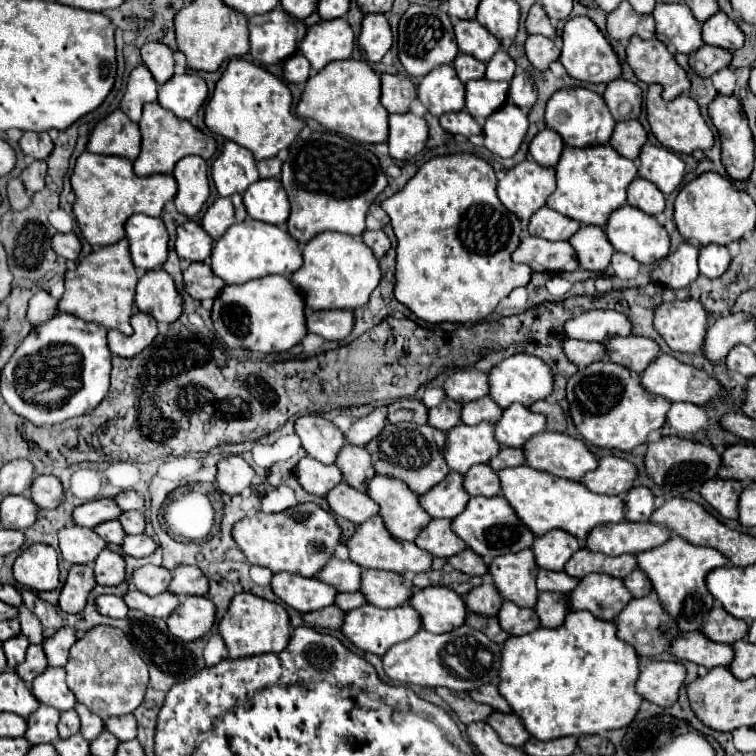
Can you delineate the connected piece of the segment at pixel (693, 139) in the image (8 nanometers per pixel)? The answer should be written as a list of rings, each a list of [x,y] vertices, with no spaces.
[[[652,84],[646,94],[646,112],[648,112],[650,130],[658,138],[658,142],[664,148],[680,152],[680,154],[692,154],[694,150],[708,150],[708,146],[714,144],[714,136],[712,136],[712,130],[708,128],[706,120],[702,118],[698,104],[686,94],[680,94],[674,100],[666,102],[666,100],[662,100],[660,92],[662,92],[660,84]]]

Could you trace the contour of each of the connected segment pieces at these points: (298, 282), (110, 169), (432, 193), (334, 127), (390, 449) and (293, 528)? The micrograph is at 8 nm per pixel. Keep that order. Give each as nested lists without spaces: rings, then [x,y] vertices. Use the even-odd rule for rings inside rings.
[[[322,232],[304,246],[304,264],[290,276],[312,310],[356,310],[364,306],[378,286],[382,274],[378,260],[362,240],[344,236],[340,232]]]
[[[82,152],[76,160],[76,166],[72,170],[70,176],[70,184],[72,190],[76,194],[74,200],[74,216],[78,222],[78,228],[82,232],[82,236],[86,238],[88,244],[98,244],[98,246],[108,246],[118,242],[120,238],[124,238],[124,222],[132,216],[132,214],[146,214],[146,216],[160,216],[164,210],[164,204],[168,200],[174,198],[176,194],[176,180],[170,174],[154,174],[154,176],[146,176],[140,178],[134,174],[132,170],[132,162],[128,158],[122,156],[100,156],[100,154],[92,154],[92,152]]]
[[[450,154],[450,156],[436,156],[432,160],[428,160],[418,172],[414,178],[408,180],[408,184],[396,192],[394,196],[390,196],[388,200],[384,200],[380,204],[386,214],[390,216],[390,222],[392,222],[392,228],[394,228],[394,234],[398,238],[398,248],[396,248],[396,286],[394,286],[394,296],[398,302],[406,304],[420,320],[426,320],[430,324],[438,324],[438,322],[478,322],[478,320],[484,320],[486,316],[490,316],[496,306],[500,304],[502,298],[506,298],[514,288],[518,286],[526,286],[530,282],[530,274],[532,270],[526,266],[526,264],[514,264],[510,260],[510,254],[516,250],[516,246],[520,244],[520,220],[510,214],[502,202],[498,200],[496,196],[496,174],[494,174],[494,168],[474,156],[474,154]]]
[[[340,60],[312,74],[296,106],[300,118],[320,122],[328,132],[352,138],[356,142],[378,144],[388,138],[388,112],[380,104],[380,76],[364,60]]]
[[[388,422],[382,434],[368,444],[368,450],[372,452],[372,462],[376,462],[378,474],[400,478],[412,490],[416,490],[418,496],[422,496],[430,488],[440,484],[450,472],[444,460],[444,446],[446,446],[446,432],[440,432],[430,424],[420,426],[412,422],[400,422],[400,424]]]
[[[304,502],[278,514],[256,512],[254,516],[242,518],[234,524],[232,536],[250,564],[270,568],[272,572],[292,572],[310,578],[316,576],[334,556],[342,528],[330,512],[322,510],[314,502]]]

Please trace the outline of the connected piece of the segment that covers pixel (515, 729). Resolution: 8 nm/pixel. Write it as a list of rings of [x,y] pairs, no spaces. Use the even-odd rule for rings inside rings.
[[[492,712],[492,716],[488,718],[488,724],[498,732],[502,742],[506,742],[510,746],[522,748],[528,742],[528,738],[530,738],[524,722],[516,714]]]

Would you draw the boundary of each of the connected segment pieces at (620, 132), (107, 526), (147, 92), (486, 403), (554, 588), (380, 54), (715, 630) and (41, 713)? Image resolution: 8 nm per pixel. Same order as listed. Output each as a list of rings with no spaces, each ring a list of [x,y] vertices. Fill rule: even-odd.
[[[626,120],[618,122],[614,128],[614,134],[610,138],[610,146],[624,158],[636,160],[640,154],[640,148],[648,142],[648,134],[644,126],[638,120]]]
[[[108,520],[104,524],[98,524],[98,528],[94,532],[98,536],[102,536],[106,542],[114,542],[114,544],[122,544],[126,538],[126,532],[118,520]]]
[[[140,64],[128,76],[126,92],[120,100],[120,110],[132,122],[138,122],[140,114],[142,114],[142,106],[146,102],[154,102],[154,100],[156,100],[156,82],[154,82],[150,70]]]
[[[484,396],[480,400],[474,400],[474,402],[468,402],[464,404],[462,408],[462,422],[464,424],[480,424],[484,420],[496,424],[502,416],[502,408],[492,400],[492,396]]]
[[[540,570],[538,572],[538,590],[548,590],[548,592],[572,592],[576,588],[576,582],[580,582],[580,578],[568,576],[566,572],[550,572],[550,570]]]
[[[366,14],[358,38],[362,58],[368,62],[380,62],[392,46],[392,30],[384,14]]]
[[[716,604],[716,606],[710,610],[708,620],[706,620],[702,632],[704,632],[710,640],[714,640],[714,642],[734,644],[736,640],[742,640],[742,638],[746,636],[746,632],[748,632],[748,622],[730,616],[720,604]]]
[[[42,704],[32,716],[28,716],[28,734],[24,734],[24,738],[30,744],[46,744],[56,740],[58,720],[60,720],[60,712],[52,706]]]

